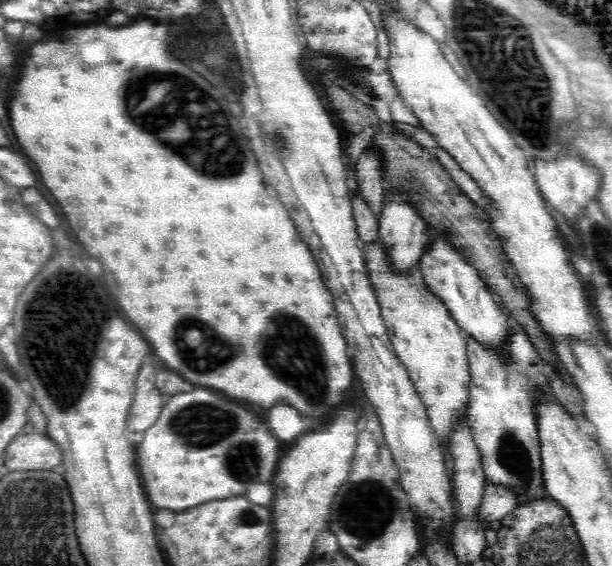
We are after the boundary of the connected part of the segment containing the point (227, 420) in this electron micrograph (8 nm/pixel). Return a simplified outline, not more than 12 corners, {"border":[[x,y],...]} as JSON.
{"border":[[211,388],[167,397],[135,450],[159,509],[271,481],[279,440]]}

